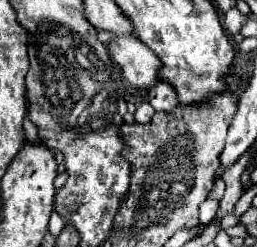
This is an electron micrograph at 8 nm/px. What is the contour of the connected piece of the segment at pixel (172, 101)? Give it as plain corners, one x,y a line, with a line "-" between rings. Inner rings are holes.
164,80
158,82
158,84
150,90
148,102
152,104
154,110
162,110
162,112
172,112
174,108
180,106
178,94
176,94
174,88
170,88
170,84
166,84

